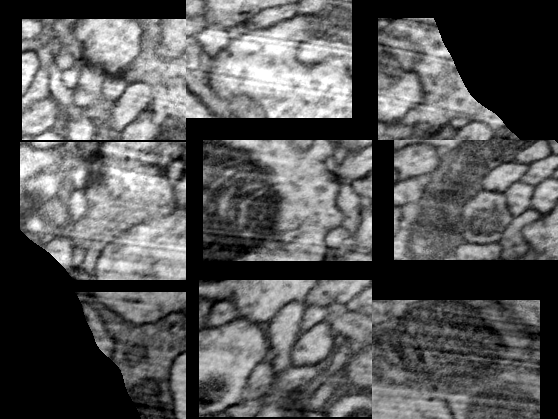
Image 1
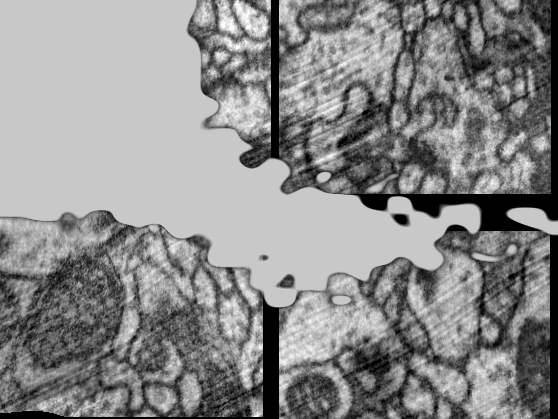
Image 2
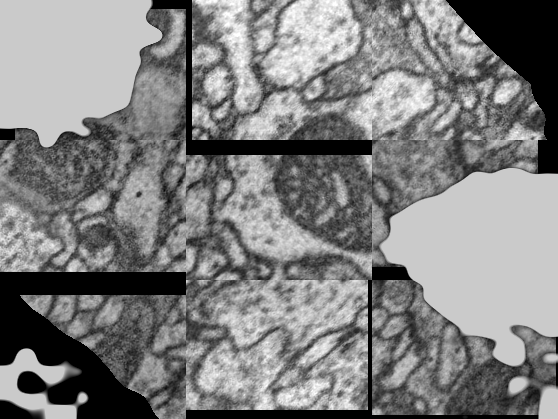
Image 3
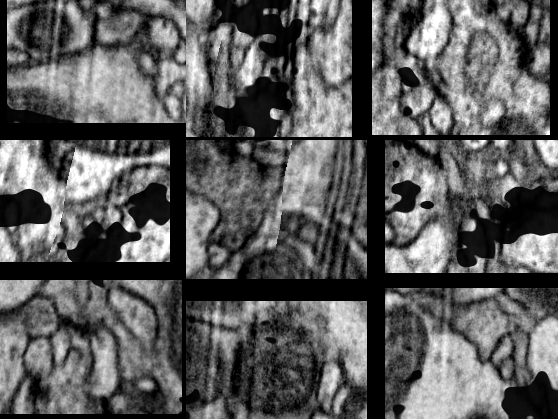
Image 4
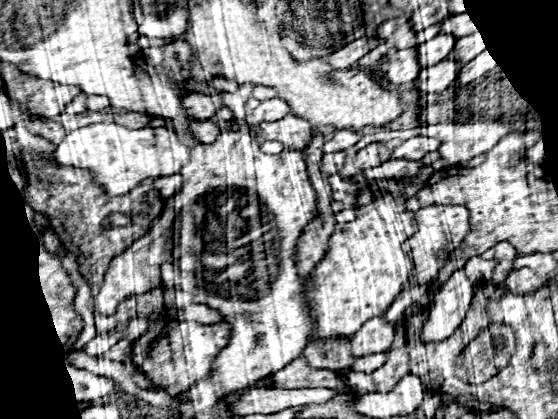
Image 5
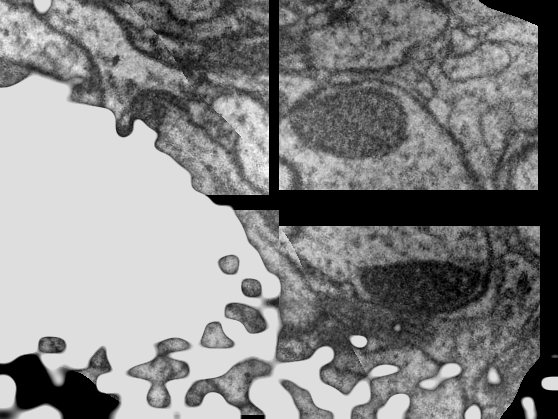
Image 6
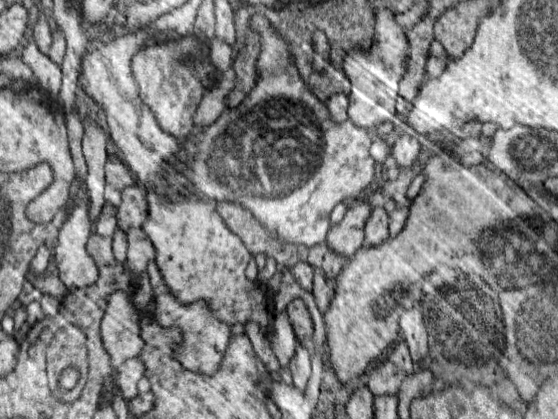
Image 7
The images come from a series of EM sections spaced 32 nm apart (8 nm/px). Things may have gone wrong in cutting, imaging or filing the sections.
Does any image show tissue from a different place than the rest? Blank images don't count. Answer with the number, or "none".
6

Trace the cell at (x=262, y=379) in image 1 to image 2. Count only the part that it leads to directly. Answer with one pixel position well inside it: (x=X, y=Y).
(x=412, y=331)

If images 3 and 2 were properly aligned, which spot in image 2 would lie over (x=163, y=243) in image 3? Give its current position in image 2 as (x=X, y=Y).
(x=200, y=306)

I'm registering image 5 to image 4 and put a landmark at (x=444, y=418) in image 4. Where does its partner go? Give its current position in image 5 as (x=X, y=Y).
(x=118, y=36)

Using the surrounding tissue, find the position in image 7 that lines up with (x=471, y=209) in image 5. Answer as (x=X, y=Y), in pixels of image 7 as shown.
(x=211, y=379)

